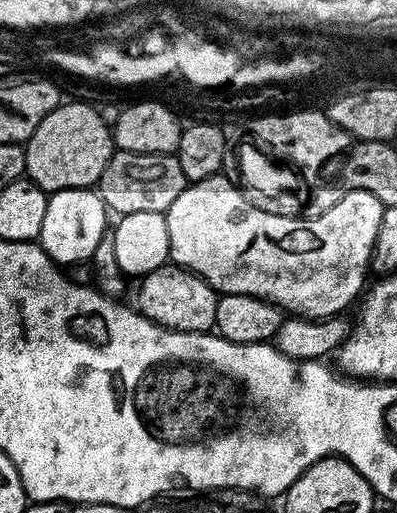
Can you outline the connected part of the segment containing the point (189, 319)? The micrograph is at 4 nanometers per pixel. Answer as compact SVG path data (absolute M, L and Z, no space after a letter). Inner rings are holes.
M164 264L153 272L142 275L137 309L151 322L166 330L180 330L201 334L210 331L215 324L220 295L203 278L184 270L181 266Z

